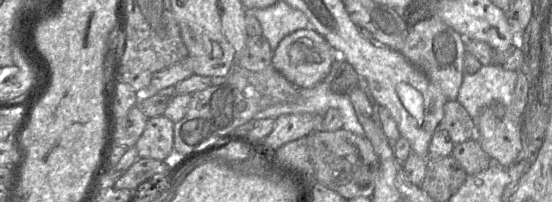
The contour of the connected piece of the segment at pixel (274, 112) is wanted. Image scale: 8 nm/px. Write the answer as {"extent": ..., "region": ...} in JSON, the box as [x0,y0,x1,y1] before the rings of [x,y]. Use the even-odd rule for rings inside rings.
{"extent":[252,56,364,136],"region":[[[338,56],[332,64],[329,74],[318,84],[311,88],[299,88],[299,96],[293,102],[281,103],[259,111],[252,122],[272,118],[276,119],[285,114],[309,113],[324,116],[328,109],[339,110],[342,128],[358,136],[364,136],[364,129],[359,123],[356,112],[348,94],[332,92],[330,84],[336,76],[343,58]]]}

